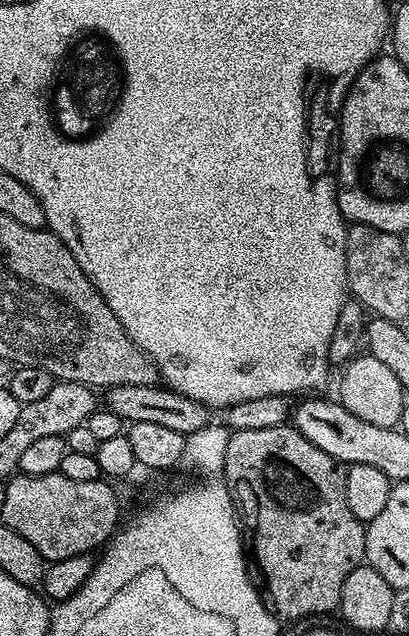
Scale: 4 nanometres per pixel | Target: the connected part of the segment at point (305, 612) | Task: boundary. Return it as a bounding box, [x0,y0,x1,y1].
[221,424,366,620]

